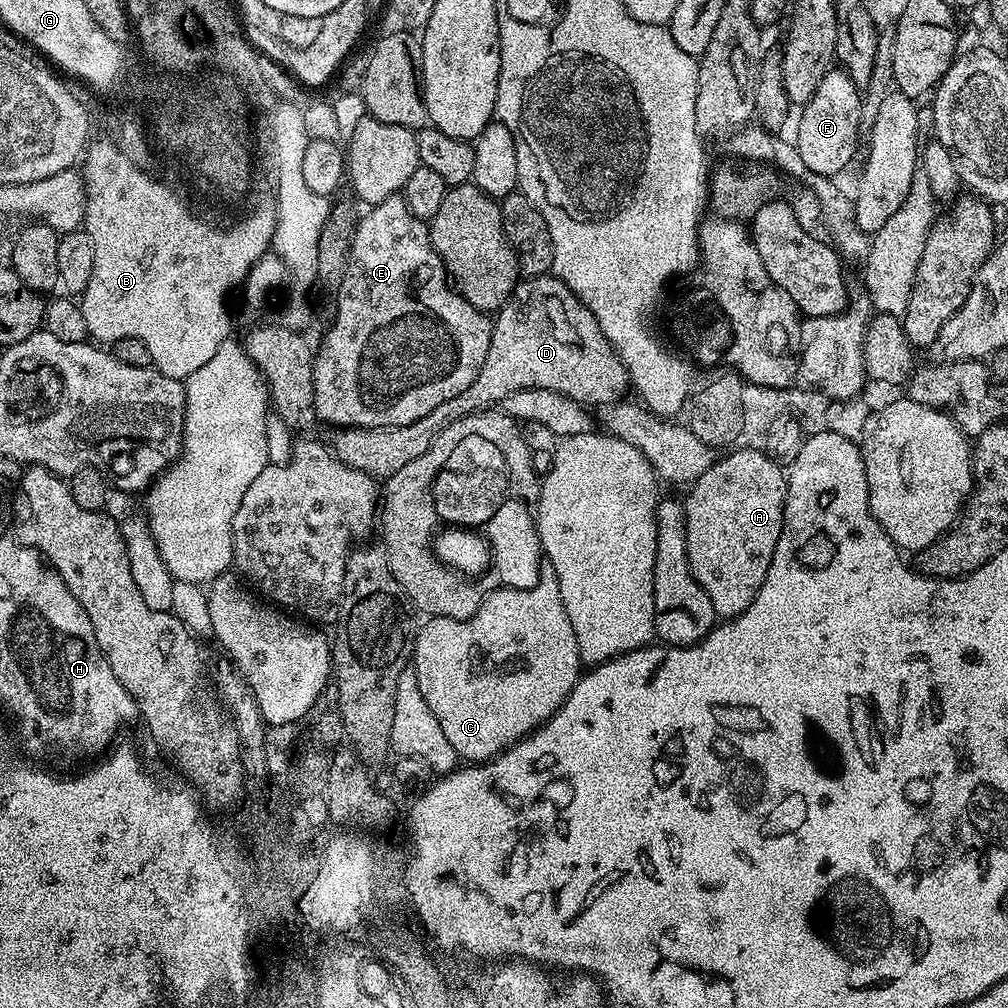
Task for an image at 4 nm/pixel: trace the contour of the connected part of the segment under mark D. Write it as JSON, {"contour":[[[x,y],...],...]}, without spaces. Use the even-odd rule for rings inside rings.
{"contour":[[[551,274],[529,276],[517,283],[508,301],[495,313],[492,320],[492,337],[490,350],[486,350],[486,362],[482,362],[482,370],[478,370],[478,378],[462,390],[462,394],[454,394],[454,398],[446,398],[439,406],[434,406],[430,414],[418,418],[418,422],[410,422],[406,426],[390,426],[389,428],[341,428],[337,427],[332,436],[330,451],[337,460],[346,466],[357,468],[373,478],[387,478],[398,474],[402,466],[414,462],[458,418],[466,418],[471,412],[482,412],[499,405],[510,394],[527,388],[554,390],[571,400],[577,400],[585,406],[609,404],[615,400],[623,400],[629,395],[630,381],[628,367],[620,361],[620,356],[612,347],[612,343],[602,334],[594,314],[571,290],[557,277]]]}

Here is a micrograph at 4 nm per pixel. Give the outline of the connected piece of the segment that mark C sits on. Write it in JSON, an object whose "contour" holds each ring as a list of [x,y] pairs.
{"contour":[[[547,558],[541,559],[540,580],[536,586],[529,589],[500,586],[497,589],[497,592],[489,591],[485,595],[478,610],[468,620],[455,620],[441,616],[425,619],[423,621],[425,624],[419,625],[416,634],[416,647],[412,649],[410,666],[416,671],[418,690],[422,690],[422,698],[426,700],[426,706],[430,706],[430,714],[434,714],[434,718],[438,718],[438,726],[442,726],[442,734],[446,734],[446,739],[450,741],[450,746],[454,746],[457,757],[464,762],[483,762],[494,756],[499,756],[505,748],[516,744],[540,727],[541,724],[545,724],[563,706],[582,675],[578,638],[574,638],[574,626],[570,626],[570,618],[566,618],[566,606],[562,606],[562,594],[558,590],[558,582],[551,562]]]}

